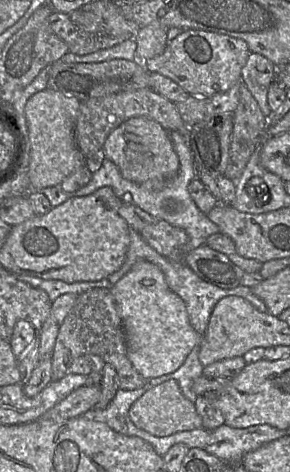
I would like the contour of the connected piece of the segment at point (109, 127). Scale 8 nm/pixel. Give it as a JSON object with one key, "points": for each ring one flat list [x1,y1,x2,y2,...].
{"points":[[138,89,80,101,79,114,74,127,78,149,85,159,88,158,103,148,108,135,116,127,136,116,148,117,158,122,167,131,179,132,189,144,189,127,182,120,176,104,152,89]]}

